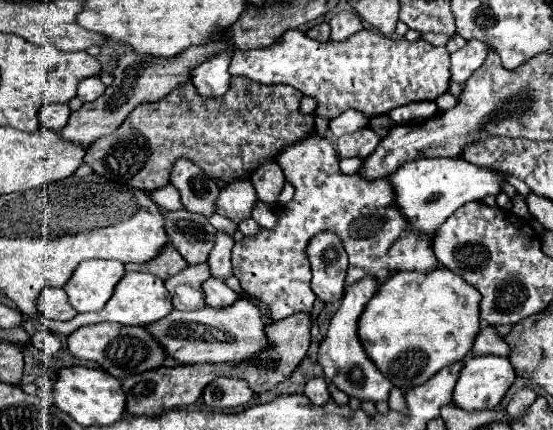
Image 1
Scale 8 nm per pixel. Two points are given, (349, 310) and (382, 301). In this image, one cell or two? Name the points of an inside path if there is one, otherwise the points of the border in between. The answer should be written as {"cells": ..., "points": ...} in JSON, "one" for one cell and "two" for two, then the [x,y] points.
{"cells":"two","points":[[381,284],[372,299],[364,307],[364,312],[358,319],[357,336],[360,338],[361,346],[364,348]]}

